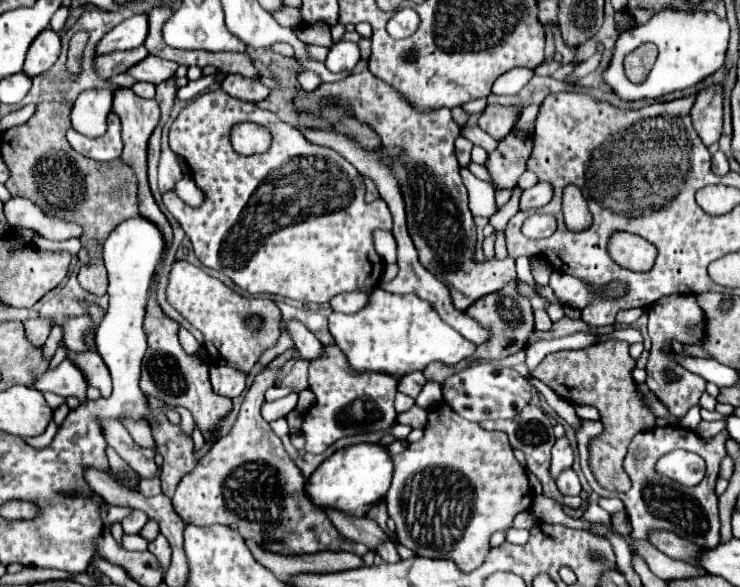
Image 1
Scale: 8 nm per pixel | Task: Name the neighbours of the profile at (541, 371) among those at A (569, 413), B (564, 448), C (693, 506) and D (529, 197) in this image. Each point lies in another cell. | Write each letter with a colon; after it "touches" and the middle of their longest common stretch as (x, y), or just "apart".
A: touches (551, 389)
B: apart
C: touches (622, 463)
D: apart

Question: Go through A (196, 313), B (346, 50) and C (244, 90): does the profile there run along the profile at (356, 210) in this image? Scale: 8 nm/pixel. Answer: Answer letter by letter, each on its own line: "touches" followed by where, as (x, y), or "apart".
A: touches (257, 295)
B: apart
C: touches (236, 97)

